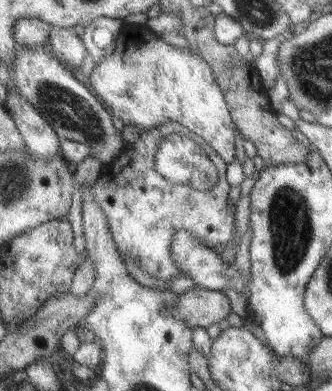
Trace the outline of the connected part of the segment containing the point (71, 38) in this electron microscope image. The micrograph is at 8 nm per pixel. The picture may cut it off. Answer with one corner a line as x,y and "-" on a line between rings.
52,26
48,44
53,54
60,54
60,61
72,67
82,65
84,53
83,39
73,29

